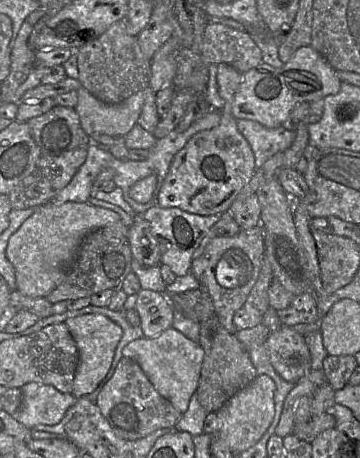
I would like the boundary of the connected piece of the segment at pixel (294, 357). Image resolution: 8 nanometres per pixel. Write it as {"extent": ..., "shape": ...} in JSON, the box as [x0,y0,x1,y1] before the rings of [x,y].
{"extent":[266,327,311,383],"shape":[[[291,327],[272,331],[266,350],[275,371],[285,381],[297,383],[311,371],[311,356],[305,338]]]}

